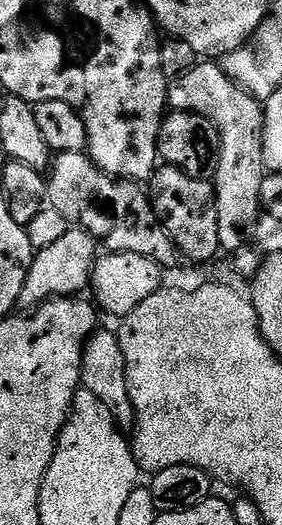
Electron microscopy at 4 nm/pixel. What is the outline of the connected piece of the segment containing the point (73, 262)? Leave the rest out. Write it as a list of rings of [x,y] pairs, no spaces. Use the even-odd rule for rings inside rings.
[[[72,226],[58,242],[51,246],[39,249],[33,255],[32,265],[26,274],[26,286],[22,286],[19,307],[24,310],[39,308],[50,299],[57,296],[75,297],[89,287],[92,279],[92,268],[98,259],[98,241],[89,232],[83,232],[81,228]]]

